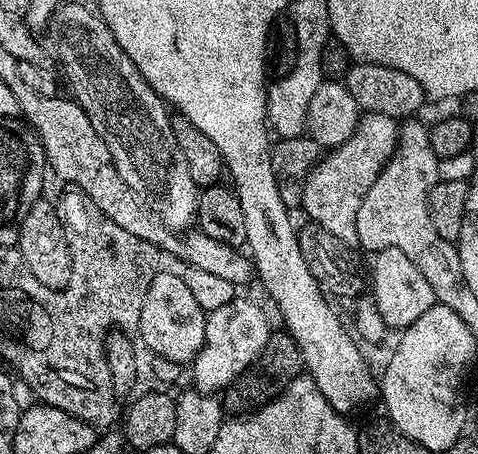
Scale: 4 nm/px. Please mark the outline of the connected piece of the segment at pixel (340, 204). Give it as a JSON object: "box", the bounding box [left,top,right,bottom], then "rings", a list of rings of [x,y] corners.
{"box":[301,111,398,245],"rings":[[[370,111],[362,114],[355,133],[351,133],[343,145],[332,148],[305,179],[301,207],[312,222],[327,229],[327,233],[335,233],[339,241],[350,245],[357,243],[359,205],[363,205],[367,189],[375,185],[375,177],[379,177],[385,162],[392,157],[397,147],[398,130],[398,120],[392,115]]]}

